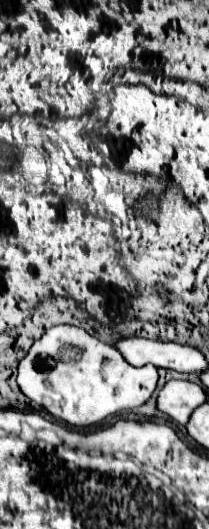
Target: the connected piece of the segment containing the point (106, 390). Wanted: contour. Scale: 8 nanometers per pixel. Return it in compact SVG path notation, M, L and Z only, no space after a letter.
M54 326L32 344L18 364L18 388L48 414L70 426L94 426L108 416L142 406L156 390L154 366L130 366L118 350L78 326Z

